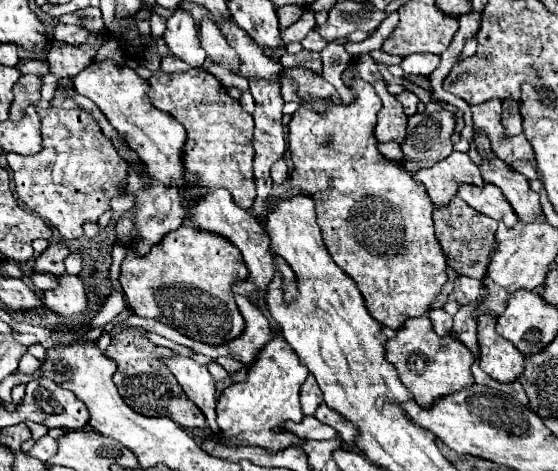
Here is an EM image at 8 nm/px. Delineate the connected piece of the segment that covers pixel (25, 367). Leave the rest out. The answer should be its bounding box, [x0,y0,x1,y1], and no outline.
[18,352,42,374]

